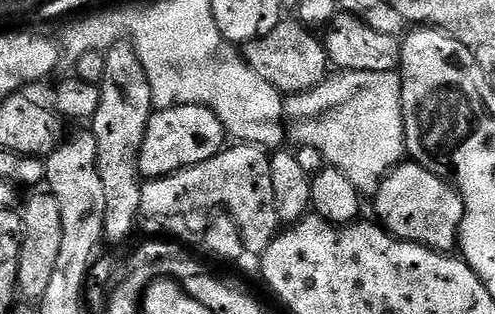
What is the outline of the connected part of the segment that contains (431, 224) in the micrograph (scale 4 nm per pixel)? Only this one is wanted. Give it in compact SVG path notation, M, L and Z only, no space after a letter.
M400 163L383 178L378 193L374 194L378 224L400 241L428 245L440 253L450 254L459 240L463 218L463 200L455 186L442 181L425 167L414 163Z

